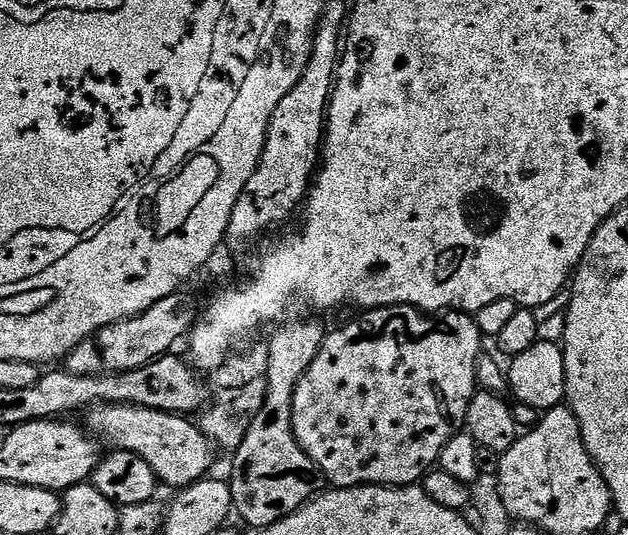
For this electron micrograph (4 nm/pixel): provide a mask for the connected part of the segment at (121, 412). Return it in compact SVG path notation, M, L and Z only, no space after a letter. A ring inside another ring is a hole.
M97 404L86 409L86 416L85 428L90 435L102 437L104 441L107 439L112 449L145 458L145 462L153 466L155 477L174 490L188 488L204 479L217 455L211 440L201 431L198 423L183 414L158 412L142 408L140 404Z

